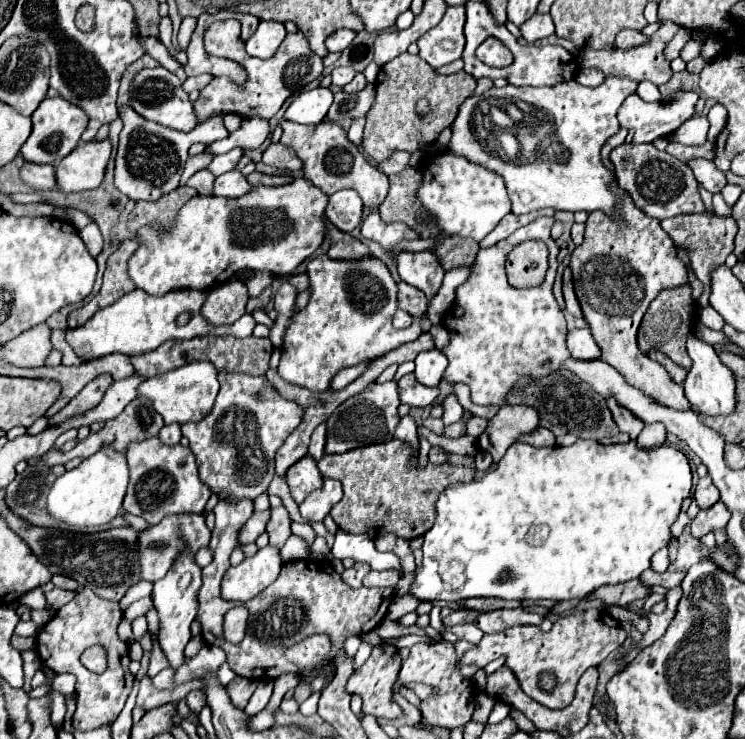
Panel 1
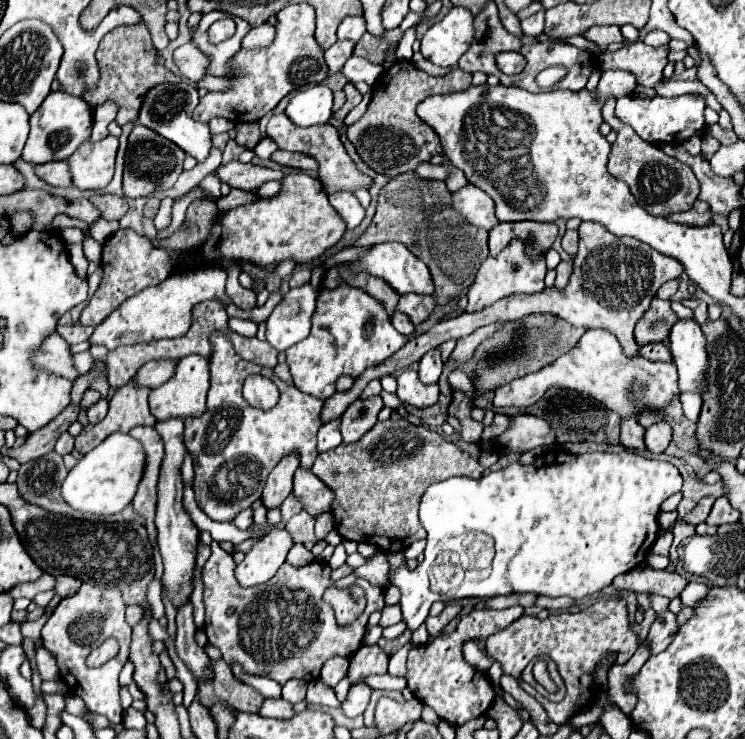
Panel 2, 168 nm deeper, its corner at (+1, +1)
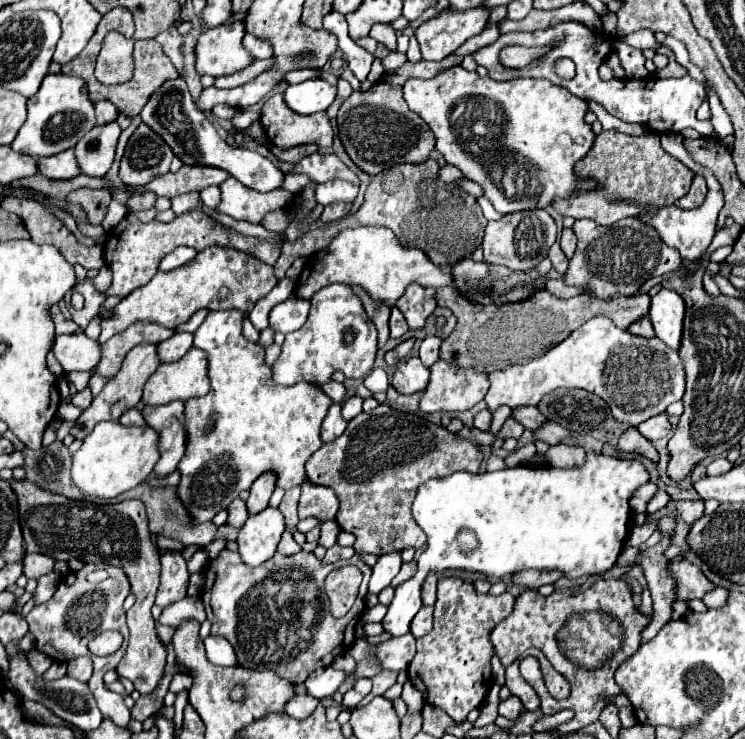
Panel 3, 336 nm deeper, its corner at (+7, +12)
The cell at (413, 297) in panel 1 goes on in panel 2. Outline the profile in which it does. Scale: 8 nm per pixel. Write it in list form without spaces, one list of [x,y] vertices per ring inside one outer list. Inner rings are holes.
[[[408,293],[408,295],[402,295],[398,305],[396,305],[398,311],[406,313],[410,317],[410,321],[414,325],[422,323],[428,319],[428,315],[432,313],[434,309],[434,299],[428,297],[428,295],[416,295],[416,293]]]

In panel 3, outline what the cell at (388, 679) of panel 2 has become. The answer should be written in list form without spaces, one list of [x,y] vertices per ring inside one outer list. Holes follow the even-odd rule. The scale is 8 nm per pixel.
[[[332,666],[322,668],[322,670],[314,670],[304,682],[306,694],[312,698],[318,698],[318,700],[332,696],[338,690],[338,686],[344,682],[344,678],[346,678],[346,672],[334,670]]]

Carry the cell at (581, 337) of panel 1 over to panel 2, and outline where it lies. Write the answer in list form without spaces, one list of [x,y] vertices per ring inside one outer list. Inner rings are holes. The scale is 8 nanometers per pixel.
[[[588,329],[576,347],[572,347],[566,355],[556,359],[552,365],[528,373],[520,379],[514,379],[494,393],[496,407],[528,407],[534,405],[548,387],[572,389],[578,393],[592,395],[596,401],[604,403],[608,409],[618,411],[622,419],[634,417],[644,409],[664,409],[674,395],[678,395],[678,375],[674,363],[656,363],[644,357],[626,357],[618,339],[604,329]]]

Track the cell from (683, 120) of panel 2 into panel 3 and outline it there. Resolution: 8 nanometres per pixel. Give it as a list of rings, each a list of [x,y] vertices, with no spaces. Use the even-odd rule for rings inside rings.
[[[562,22],[558,26],[546,28],[546,30],[538,30],[536,32],[512,32],[512,34],[504,34],[500,36],[494,44],[480,48],[474,56],[474,60],[478,62],[478,66],[484,66],[490,74],[492,80],[504,82],[504,80],[512,80],[512,78],[546,78],[558,86],[568,88],[574,96],[586,100],[586,102],[596,102],[600,104],[608,114],[624,120],[624,122],[638,122],[648,126],[652,132],[680,132],[682,128],[694,128],[698,130],[702,136],[710,136],[714,132],[710,120],[696,120],[696,110],[700,108],[700,104],[704,102],[706,94],[704,94],[704,86],[694,80],[692,76],[682,76],[682,78],[646,78],[646,80],[602,80],[598,76],[598,66],[608,58],[608,54],[614,50],[612,44],[612,36],[600,34],[598,38],[592,34],[592,30],[586,24],[580,22]],[[550,42],[558,42],[558,48],[552,48],[544,58],[532,62],[530,66],[522,68],[522,70],[512,70],[512,68],[504,68],[500,64],[500,50],[506,46],[542,46],[542,44],[550,44]],[[560,58],[570,58],[576,64],[576,78],[574,80],[564,80],[556,74],[554,64]]]

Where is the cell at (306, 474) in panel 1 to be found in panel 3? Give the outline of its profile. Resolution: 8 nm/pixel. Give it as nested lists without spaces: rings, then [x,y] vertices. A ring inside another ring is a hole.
[[[310,482],[302,484],[302,496],[300,496],[300,504],[298,504],[298,514],[300,518],[316,518],[320,520],[320,524],[324,524],[326,520],[334,520],[336,512],[338,512],[338,498],[334,494],[332,488],[326,486],[316,486]]]

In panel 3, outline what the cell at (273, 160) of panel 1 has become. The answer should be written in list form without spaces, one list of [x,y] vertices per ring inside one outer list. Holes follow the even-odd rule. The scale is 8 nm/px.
[[[304,144],[304,146],[294,146],[294,148],[288,148],[288,150],[278,150],[272,146],[272,154],[282,160],[282,162],[290,162],[290,164],[296,164],[300,162],[304,156],[308,154],[314,154],[318,150],[316,144]]]

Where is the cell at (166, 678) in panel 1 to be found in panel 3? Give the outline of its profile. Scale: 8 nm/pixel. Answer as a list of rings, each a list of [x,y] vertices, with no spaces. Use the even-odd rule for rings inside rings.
[[[178,672],[178,674],[174,676],[174,680],[170,682],[170,692],[180,694],[180,692],[184,692],[184,690],[190,690],[192,684],[194,684],[194,680],[192,680],[190,674],[182,674],[182,672]]]

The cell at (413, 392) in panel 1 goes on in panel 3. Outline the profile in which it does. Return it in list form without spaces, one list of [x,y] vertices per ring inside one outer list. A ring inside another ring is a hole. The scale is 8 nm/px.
[[[412,356],[396,366],[392,386],[400,394],[414,394],[422,392],[428,386],[428,380],[430,380],[430,368],[426,368],[418,356]]]

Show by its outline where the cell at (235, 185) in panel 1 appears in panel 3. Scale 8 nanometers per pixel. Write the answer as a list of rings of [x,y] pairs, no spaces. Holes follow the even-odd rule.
[[[286,174],[284,176],[284,184],[282,184],[282,188],[284,190],[290,190],[290,192],[294,192],[294,194],[302,194],[302,190],[310,184],[312,180],[308,178],[308,176],[304,176],[304,174]]]

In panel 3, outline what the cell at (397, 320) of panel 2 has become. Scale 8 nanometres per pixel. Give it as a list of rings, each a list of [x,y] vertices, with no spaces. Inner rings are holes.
[[[394,308],[390,316],[390,338],[400,338],[406,332],[408,332],[408,324],[406,320],[402,320],[402,314],[398,312],[398,308]]]

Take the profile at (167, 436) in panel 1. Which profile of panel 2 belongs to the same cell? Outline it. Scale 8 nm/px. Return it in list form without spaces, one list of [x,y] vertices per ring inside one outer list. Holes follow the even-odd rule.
[[[168,419],[158,421],[156,431],[160,433],[166,455],[162,461],[162,473],[160,473],[160,485],[158,485],[158,509],[156,509],[156,529],[158,529],[158,547],[164,561],[164,575],[162,575],[162,587],[166,591],[168,601],[180,609],[190,601],[192,589],[194,589],[194,569],[196,569],[196,545],[200,531],[192,523],[190,515],[182,507],[182,477],[180,477],[180,465],[186,453],[182,431],[184,423],[182,419]]]

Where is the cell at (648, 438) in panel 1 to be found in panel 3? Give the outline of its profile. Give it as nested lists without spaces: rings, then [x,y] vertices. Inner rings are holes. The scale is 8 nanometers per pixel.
[[[662,414],[662,416],[652,416],[650,420],[646,420],[646,424],[640,424],[638,426],[638,432],[648,438],[648,440],[658,440],[658,438],[664,438],[668,436],[670,432],[670,422],[668,422],[668,416]]]

